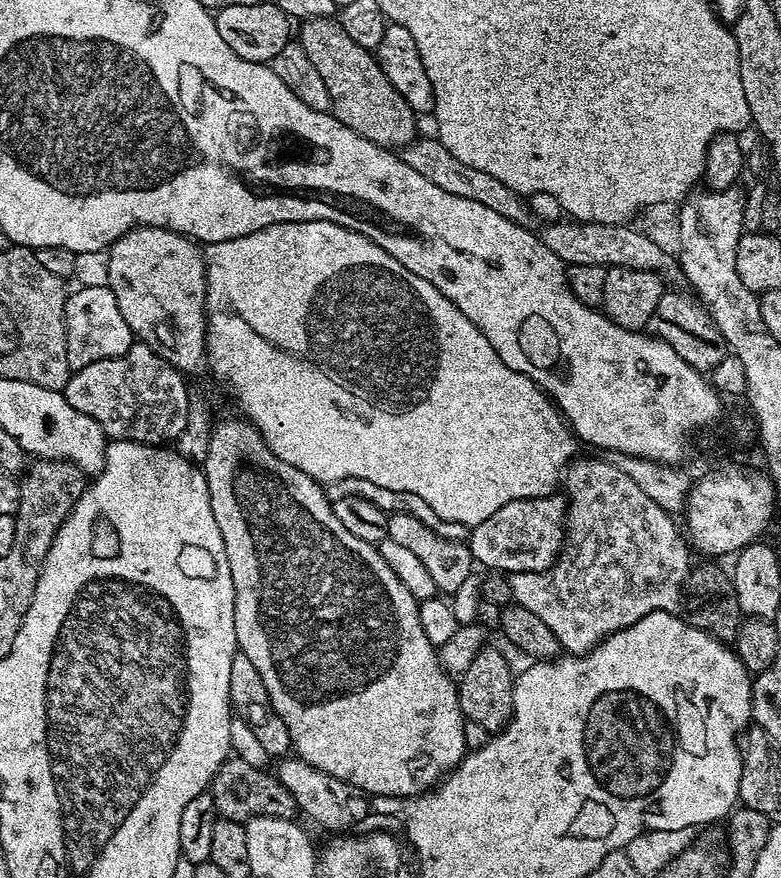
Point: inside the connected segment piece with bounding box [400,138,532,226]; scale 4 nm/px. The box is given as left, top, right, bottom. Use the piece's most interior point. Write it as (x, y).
(430, 158)

